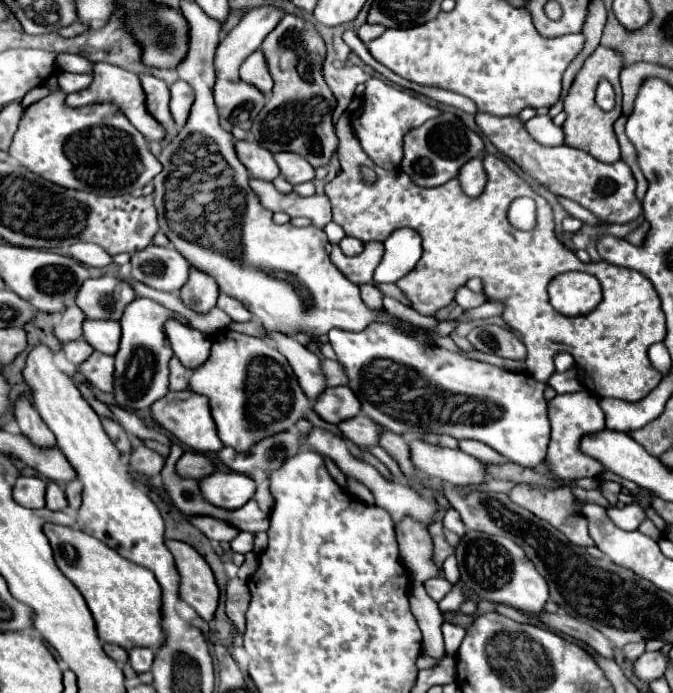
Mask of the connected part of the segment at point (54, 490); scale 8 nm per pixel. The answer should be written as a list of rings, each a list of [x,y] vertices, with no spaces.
[[[48,482],[48,488],[46,488],[46,508],[50,508],[50,510],[64,510],[66,506],[68,504],[66,504],[64,490],[56,482]]]

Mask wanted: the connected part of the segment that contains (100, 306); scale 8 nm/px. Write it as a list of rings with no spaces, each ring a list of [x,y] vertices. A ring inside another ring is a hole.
[[[106,274],[86,280],[78,292],[76,304],[86,314],[86,318],[120,320],[124,308],[134,298],[136,294],[126,280],[118,280],[116,276]]]

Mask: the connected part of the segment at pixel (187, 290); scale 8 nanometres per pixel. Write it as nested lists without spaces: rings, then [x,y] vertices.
[[[194,268],[190,272],[188,282],[180,290],[180,296],[182,296],[182,302],[186,304],[186,308],[190,308],[198,314],[210,312],[216,306],[218,294],[220,294],[220,290],[218,290],[216,282],[208,274],[202,274],[200,270],[194,270]]]

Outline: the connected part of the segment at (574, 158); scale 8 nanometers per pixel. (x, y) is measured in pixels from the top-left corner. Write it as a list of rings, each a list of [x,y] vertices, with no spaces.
[[[478,112],[476,122],[500,152],[512,158],[524,172],[546,186],[552,194],[578,202],[608,224],[628,224],[642,214],[642,202],[636,198],[636,178],[624,160],[606,164],[572,146],[542,146],[528,134],[518,116],[498,118]]]

